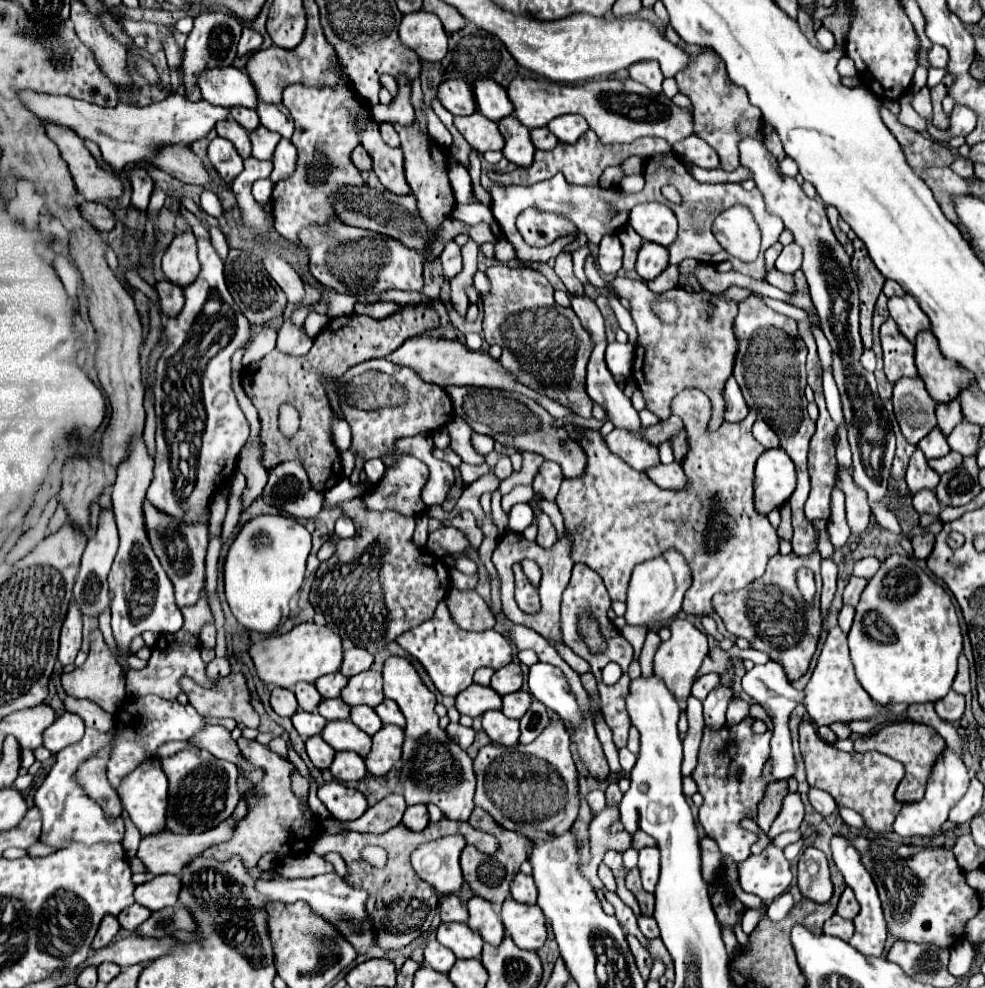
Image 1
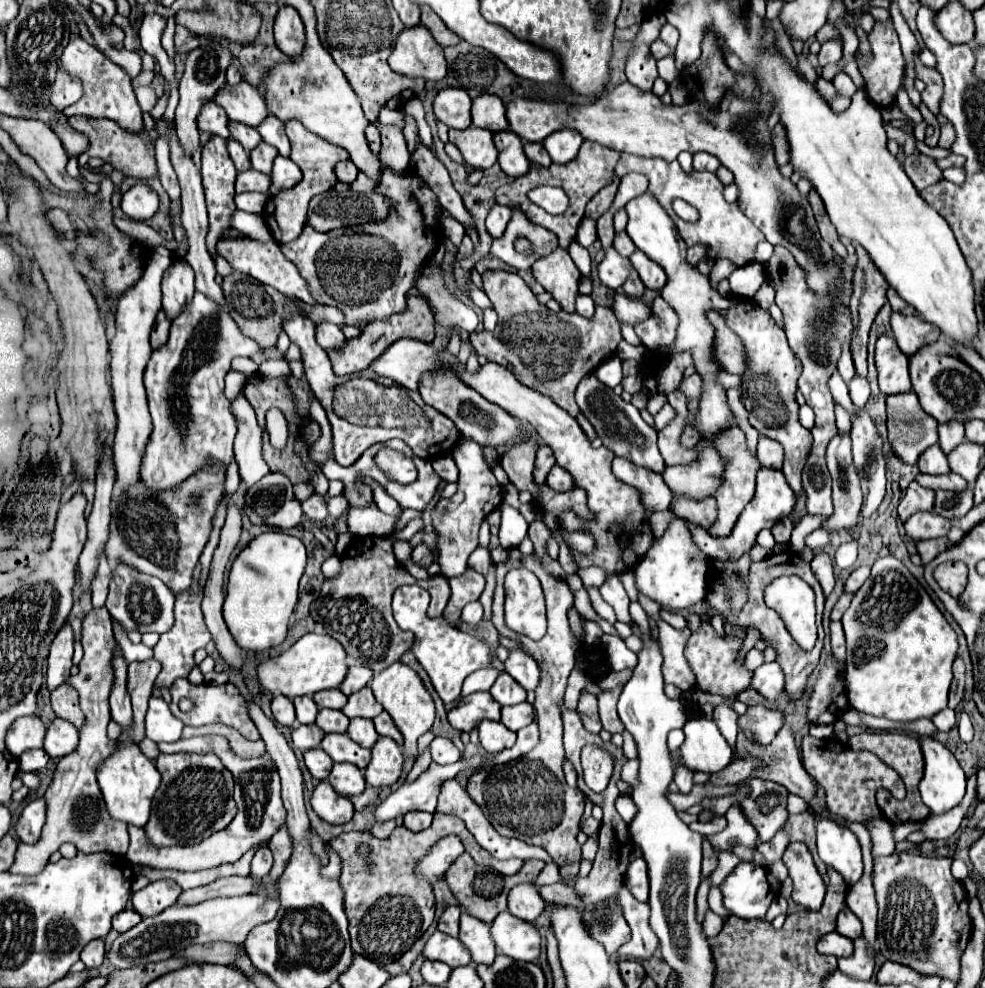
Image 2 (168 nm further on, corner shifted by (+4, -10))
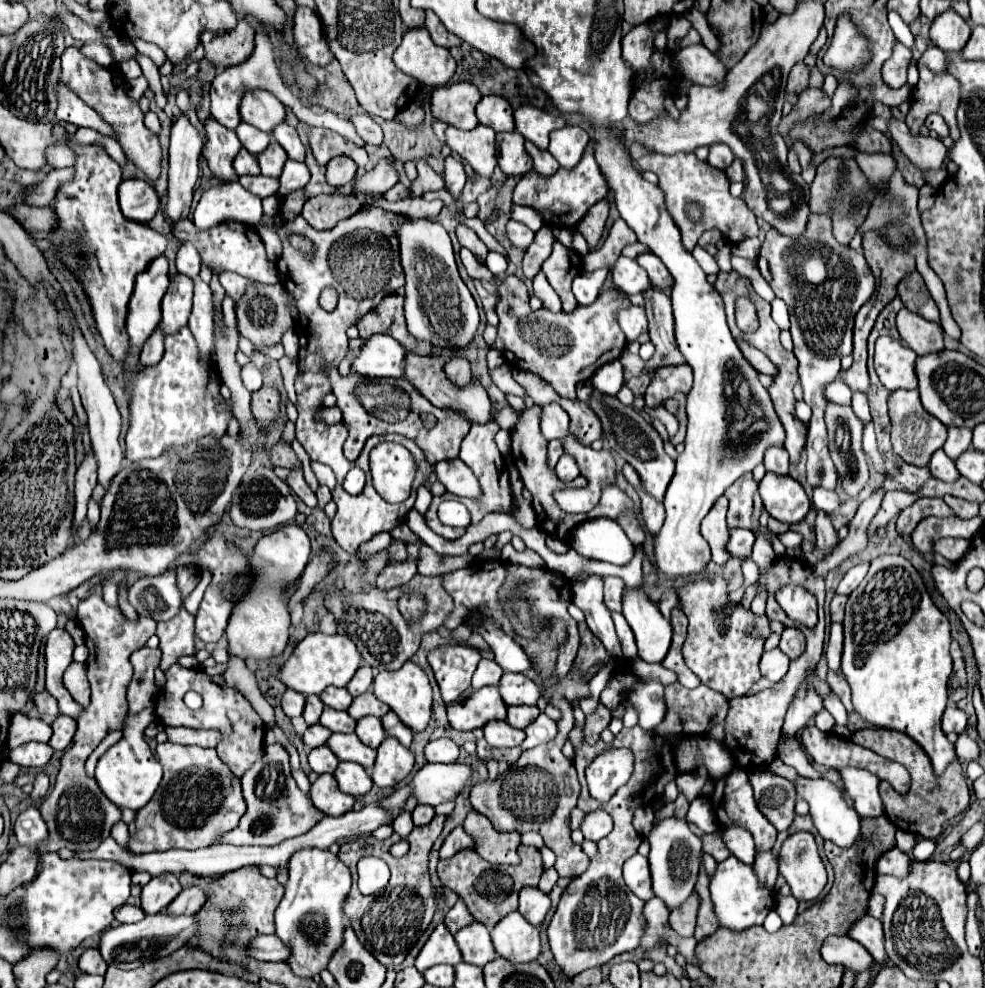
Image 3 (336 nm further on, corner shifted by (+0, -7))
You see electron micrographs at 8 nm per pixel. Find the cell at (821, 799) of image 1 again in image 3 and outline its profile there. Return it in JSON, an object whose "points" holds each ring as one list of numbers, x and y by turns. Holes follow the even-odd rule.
{"points":[[807,682,795,696,793,704,789,706,789,712,785,716,785,724,783,724,783,738,795,738,805,724,809,724,811,718,815,718,825,706,823,700,819,696,813,694,813,686]]}

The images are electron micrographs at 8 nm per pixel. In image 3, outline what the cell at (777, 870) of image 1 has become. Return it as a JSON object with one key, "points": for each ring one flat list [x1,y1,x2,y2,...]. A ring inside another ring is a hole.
{"points":[[729,856,727,860,723,860,717,866,709,890,711,890,713,910,719,918,719,924,725,926,725,928,737,930,737,932,745,930,749,926,763,924,765,916,773,910,773,892,757,880,757,874,753,872,753,866,743,864,735,856]]}

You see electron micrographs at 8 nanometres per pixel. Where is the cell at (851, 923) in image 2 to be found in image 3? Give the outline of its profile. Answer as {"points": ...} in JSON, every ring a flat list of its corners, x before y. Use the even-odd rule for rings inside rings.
{"points":[[865,914,861,916,861,920,857,920,857,924,853,924,853,928,849,928,847,932,853,940,857,940,859,944,863,944,869,954,875,958,875,962,885,962,887,954,883,948,883,928,881,928,881,920]]}

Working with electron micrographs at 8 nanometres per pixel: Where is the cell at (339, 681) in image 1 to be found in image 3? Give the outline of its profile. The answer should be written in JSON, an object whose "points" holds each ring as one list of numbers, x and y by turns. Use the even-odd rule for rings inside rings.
{"points":[[329,686,325,688,319,698,323,700,325,706,333,708,333,710,347,710,351,706,351,694,347,692,347,688,335,688,335,686]]}

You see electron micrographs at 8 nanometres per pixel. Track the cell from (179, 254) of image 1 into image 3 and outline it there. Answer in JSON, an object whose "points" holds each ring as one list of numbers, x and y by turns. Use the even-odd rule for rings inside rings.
{"points":[[175,274,161,302,161,310,163,310,161,330,165,334,173,334,187,324,191,314,191,298,193,298,191,278,183,274]]}

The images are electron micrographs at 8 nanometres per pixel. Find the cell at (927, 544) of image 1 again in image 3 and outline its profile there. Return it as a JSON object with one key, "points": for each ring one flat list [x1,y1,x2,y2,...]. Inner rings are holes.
{"points":[[941,538,937,540,937,544,933,546,933,552,945,556,947,560,961,560,965,556,965,552,969,550,969,540,963,540,963,538]]}

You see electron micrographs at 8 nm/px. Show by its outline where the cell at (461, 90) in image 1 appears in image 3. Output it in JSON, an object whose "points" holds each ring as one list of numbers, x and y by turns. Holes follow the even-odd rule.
{"points":[[469,82,447,84,435,88,431,94,431,112,437,120,447,122,459,130,473,130,479,122,475,116,475,106,481,100,477,88]]}

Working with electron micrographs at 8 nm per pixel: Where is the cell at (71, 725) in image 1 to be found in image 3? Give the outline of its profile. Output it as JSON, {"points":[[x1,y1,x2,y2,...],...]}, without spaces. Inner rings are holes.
{"points":[[57,716,57,720,51,726,53,726,53,736,49,740,49,746,53,750,63,752,73,742,73,736,75,736,75,730,77,730,75,720,69,718,69,716]]}

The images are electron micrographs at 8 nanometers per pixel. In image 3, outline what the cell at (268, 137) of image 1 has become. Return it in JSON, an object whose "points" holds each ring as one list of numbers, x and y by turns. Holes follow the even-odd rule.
{"points":[[271,138,269,146,261,154,257,154,257,160,259,160,259,166,261,166,261,174,279,178,279,174,283,172,283,164,287,160,287,154,281,148,281,144,275,138]]}

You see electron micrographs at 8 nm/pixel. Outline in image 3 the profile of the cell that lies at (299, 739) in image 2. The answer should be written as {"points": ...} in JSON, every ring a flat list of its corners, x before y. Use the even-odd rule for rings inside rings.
{"points":[[315,724,315,726,309,726,309,728,305,730,303,742,305,742,307,750,311,750,311,748,317,748,317,746,323,746,329,736,331,736,329,728,325,728,325,726,321,726,321,724]]}

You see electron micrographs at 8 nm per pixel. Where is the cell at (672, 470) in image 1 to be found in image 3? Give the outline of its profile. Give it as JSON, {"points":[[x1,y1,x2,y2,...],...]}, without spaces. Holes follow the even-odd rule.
{"points":[[721,496,715,506,711,508,711,512,703,518,701,522,701,534,703,538,709,542,711,546,711,554,713,554,713,562,723,566,731,556,725,550,725,544,729,540,729,528,725,524,725,512,727,512,727,498]]}

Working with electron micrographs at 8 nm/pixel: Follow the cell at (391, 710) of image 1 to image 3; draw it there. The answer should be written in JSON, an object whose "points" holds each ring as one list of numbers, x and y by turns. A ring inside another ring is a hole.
{"points":[[387,712,387,714,381,718,381,722,383,722,383,728,385,728,385,732,387,732,389,736,397,738,403,746,409,746,409,744,411,744,413,732,411,732,405,724,401,724,401,720,399,720,393,712]]}

